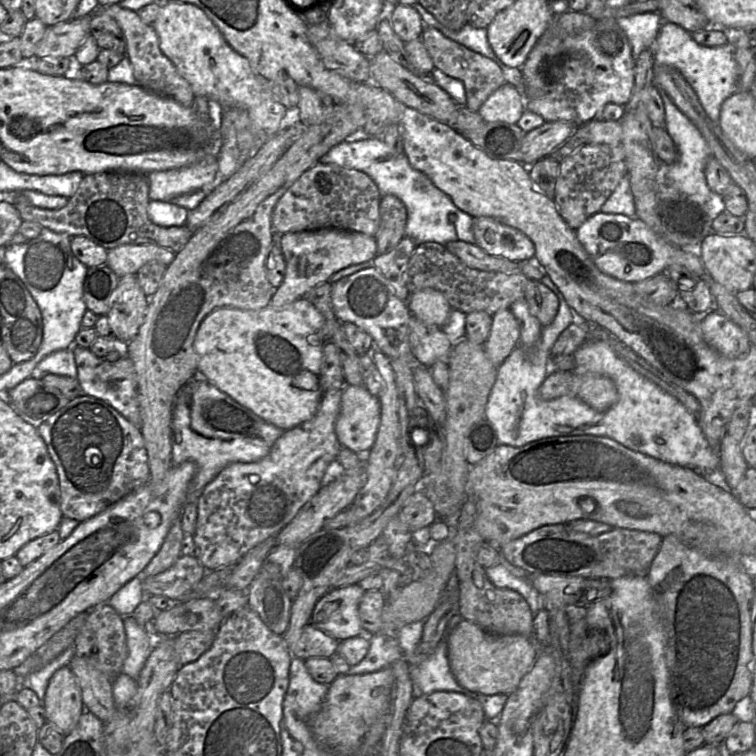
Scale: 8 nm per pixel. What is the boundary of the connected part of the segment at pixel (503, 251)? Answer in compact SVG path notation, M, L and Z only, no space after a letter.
M473 218L472 230L475 244L492 256L515 262L524 262L535 256L535 245L526 234L494 218Z

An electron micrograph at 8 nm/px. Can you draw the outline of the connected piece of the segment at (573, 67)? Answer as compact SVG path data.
M600 19L591 28L566 36L559 46L559 54L563 56L559 63L553 58L547 72L544 72L544 68L541 70L547 78L547 91L543 95L529 98L527 86L524 85L525 109L542 116L545 121L564 120L582 125L600 118L599 115L605 105L625 105L630 100L634 86L635 59L627 35L617 24L616 19Z

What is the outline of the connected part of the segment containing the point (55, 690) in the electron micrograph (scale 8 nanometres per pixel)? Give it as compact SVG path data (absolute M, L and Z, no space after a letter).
M69 667L58 669L49 680L42 702L47 723L52 724L63 735L77 725L85 707L78 680Z

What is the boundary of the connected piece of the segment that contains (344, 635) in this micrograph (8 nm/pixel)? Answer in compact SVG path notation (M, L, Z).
M357 583L330 589L315 604L310 622L338 641L365 635L358 613L365 592Z

